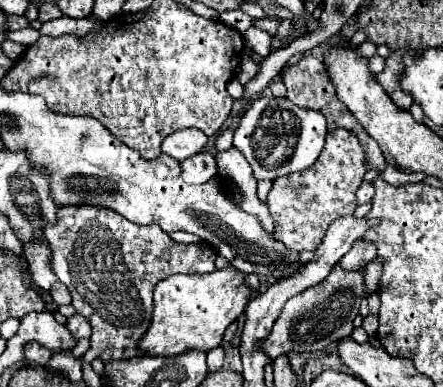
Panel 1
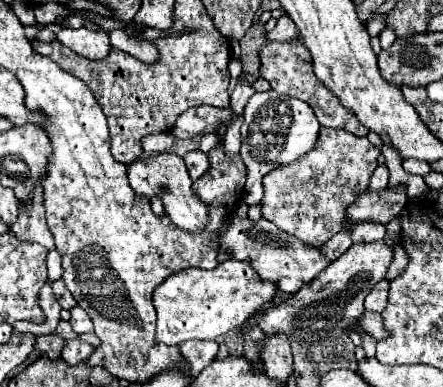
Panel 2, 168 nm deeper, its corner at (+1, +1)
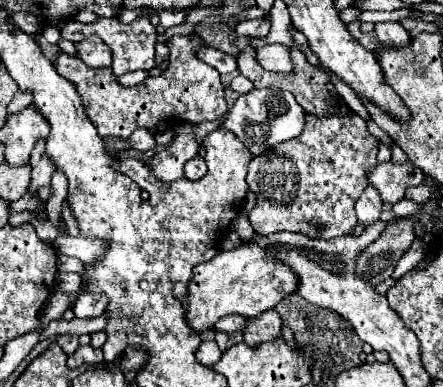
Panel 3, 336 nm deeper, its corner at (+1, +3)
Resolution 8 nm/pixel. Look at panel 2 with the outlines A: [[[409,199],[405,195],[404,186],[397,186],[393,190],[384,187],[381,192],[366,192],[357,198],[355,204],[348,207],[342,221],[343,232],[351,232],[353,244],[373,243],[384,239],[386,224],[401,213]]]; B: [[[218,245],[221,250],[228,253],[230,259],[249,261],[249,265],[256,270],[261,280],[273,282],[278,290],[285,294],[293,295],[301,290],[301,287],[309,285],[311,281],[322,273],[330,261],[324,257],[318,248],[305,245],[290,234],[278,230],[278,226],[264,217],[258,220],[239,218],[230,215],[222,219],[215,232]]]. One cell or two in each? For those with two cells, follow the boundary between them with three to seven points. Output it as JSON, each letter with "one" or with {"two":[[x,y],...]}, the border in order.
{"A":{"two":[[384,225],[372,221],[362,221],[351,233]]},"B":"one"}

